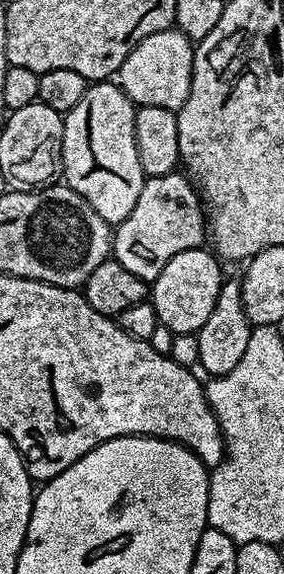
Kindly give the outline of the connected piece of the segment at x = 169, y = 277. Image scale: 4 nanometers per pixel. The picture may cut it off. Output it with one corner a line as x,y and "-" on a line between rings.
205,246
183,250
183,254
175,254
175,258
171,258
171,262
167,262
167,266
163,266
159,278
152,281
151,284
151,302
157,311
158,321
166,324
174,334
183,332
195,334
199,331
203,322
207,322
207,318
211,318
211,310
215,310
217,305
219,290
223,283
221,267
223,267
222,261

